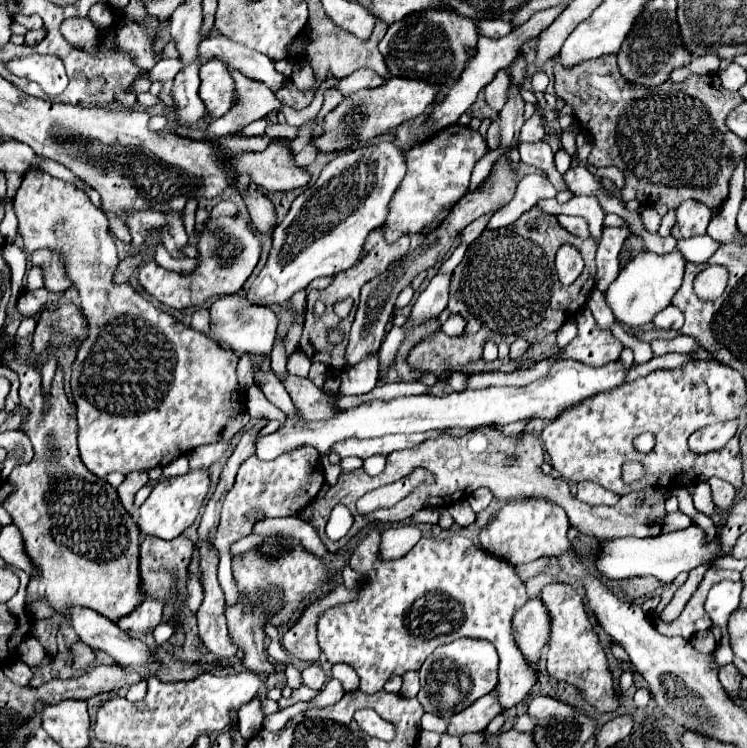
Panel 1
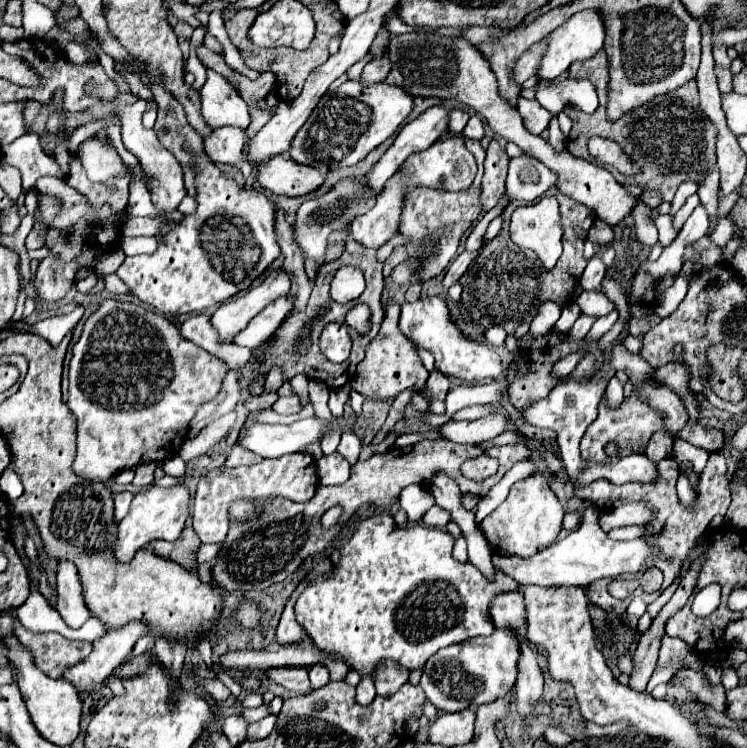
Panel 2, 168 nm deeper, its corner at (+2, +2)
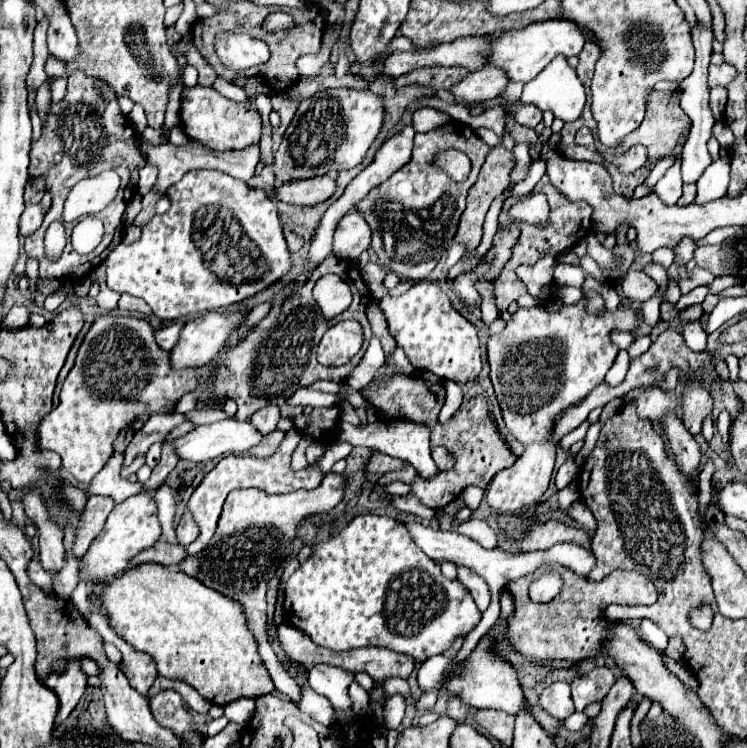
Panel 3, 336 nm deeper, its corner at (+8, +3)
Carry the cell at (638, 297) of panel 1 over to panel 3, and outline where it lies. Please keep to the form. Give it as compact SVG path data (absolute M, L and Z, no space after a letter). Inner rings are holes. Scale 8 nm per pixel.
M726 159L714 161L698 179L698 193L696 193L696 203L704 205L706 201L714 201L726 195L730 181L730 165Z

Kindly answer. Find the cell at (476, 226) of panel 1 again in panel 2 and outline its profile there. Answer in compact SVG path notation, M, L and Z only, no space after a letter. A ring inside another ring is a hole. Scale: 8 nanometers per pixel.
M518 156L510 160L508 180L506 180L506 194L512 200L534 202L540 198L550 186L554 186L556 176L536 158Z

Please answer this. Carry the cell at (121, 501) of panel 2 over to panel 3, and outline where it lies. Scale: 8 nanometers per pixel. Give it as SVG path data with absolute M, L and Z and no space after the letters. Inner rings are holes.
M90 495L88 497L86 509L84 509L80 523L78 523L78 537L76 537L74 547L72 547L76 557L82 557L86 553L92 539L104 527L106 517L112 511L112 507L114 507L114 499L110 499L110 497L102 497L102 495Z

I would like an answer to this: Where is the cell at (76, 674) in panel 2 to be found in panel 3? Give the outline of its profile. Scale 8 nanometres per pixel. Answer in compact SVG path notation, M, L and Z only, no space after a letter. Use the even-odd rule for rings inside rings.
M80 657L78 659L68 659L62 673L50 673L44 681L44 685L50 687L60 699L60 711L58 711L56 725L60 725L72 713L76 703L86 693L88 675L82 671L80 661L82 661Z

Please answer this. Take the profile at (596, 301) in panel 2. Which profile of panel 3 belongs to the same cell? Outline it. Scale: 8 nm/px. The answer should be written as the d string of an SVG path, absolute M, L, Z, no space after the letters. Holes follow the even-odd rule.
M559 262L554 270L554 280L562 286L572 286L581 289L584 282L584 272L581 267Z

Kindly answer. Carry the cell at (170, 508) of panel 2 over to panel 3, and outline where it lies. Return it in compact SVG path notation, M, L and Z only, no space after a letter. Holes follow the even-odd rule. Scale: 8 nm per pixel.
M138 493L138 495L128 497L126 501L118 503L112 509L104 529L92 541L90 549L84 555L84 571L80 577L84 581L92 581L92 583L112 579L114 575L118 575L126 569L126 565L130 563L132 557L136 557L140 551L152 547L160 539L160 535L162 535L162 525L156 515L156 501L148 493Z

